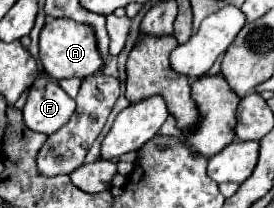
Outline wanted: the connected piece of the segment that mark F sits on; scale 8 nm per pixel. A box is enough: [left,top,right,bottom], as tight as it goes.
[23,75,75,135]

